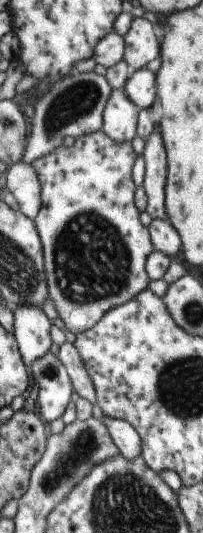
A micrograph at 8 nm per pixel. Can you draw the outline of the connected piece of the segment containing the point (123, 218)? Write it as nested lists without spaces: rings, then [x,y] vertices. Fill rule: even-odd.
[[[102,131],[86,134],[77,137],[71,147],[66,148],[59,145],[44,157],[34,160],[31,164],[36,170],[40,184],[40,207],[37,216],[32,220],[37,231],[42,248],[42,265],[44,266],[46,287],[48,298],[53,302],[58,317],[63,321],[64,328],[73,332],[82,333],[90,329],[110,308],[122,305],[131,300],[136,294],[146,289],[149,281],[146,275],[144,264],[147,256],[154,250],[152,247],[147,226],[141,224],[138,219],[139,211],[134,203],[135,184],[131,179],[131,167],[133,166],[134,154],[129,143],[116,145],[110,138],[105,136]]]

